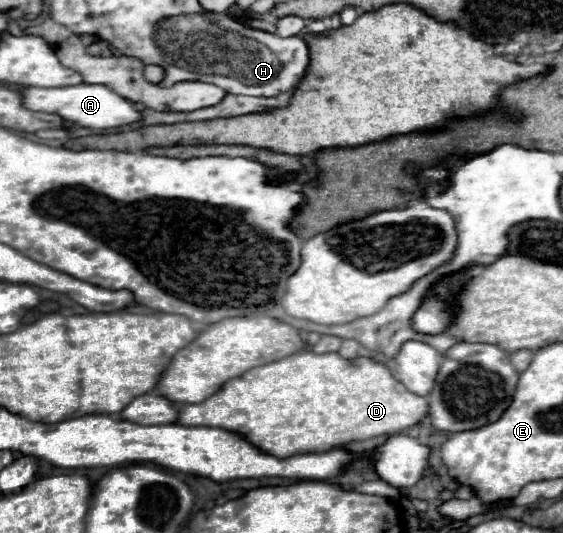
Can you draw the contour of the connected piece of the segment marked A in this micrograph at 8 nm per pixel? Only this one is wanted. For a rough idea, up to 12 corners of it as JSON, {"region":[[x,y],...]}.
{"region":[[102,84],[24,88],[30,110],[112,130],[142,120]]}

